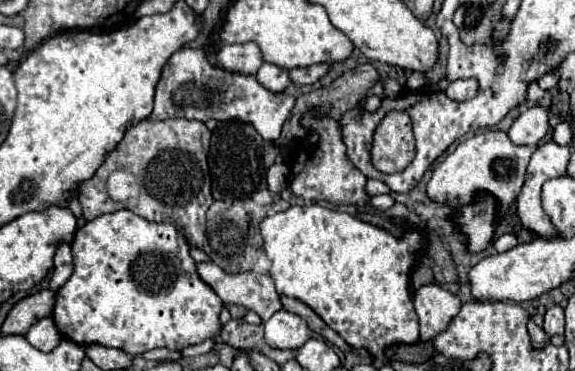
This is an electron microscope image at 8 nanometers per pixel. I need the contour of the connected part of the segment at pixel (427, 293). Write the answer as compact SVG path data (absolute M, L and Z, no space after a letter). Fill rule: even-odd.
M424 285L414 293L414 307L420 319L420 339L432 341L450 325L450 319L458 315L462 301L452 291L440 285Z

